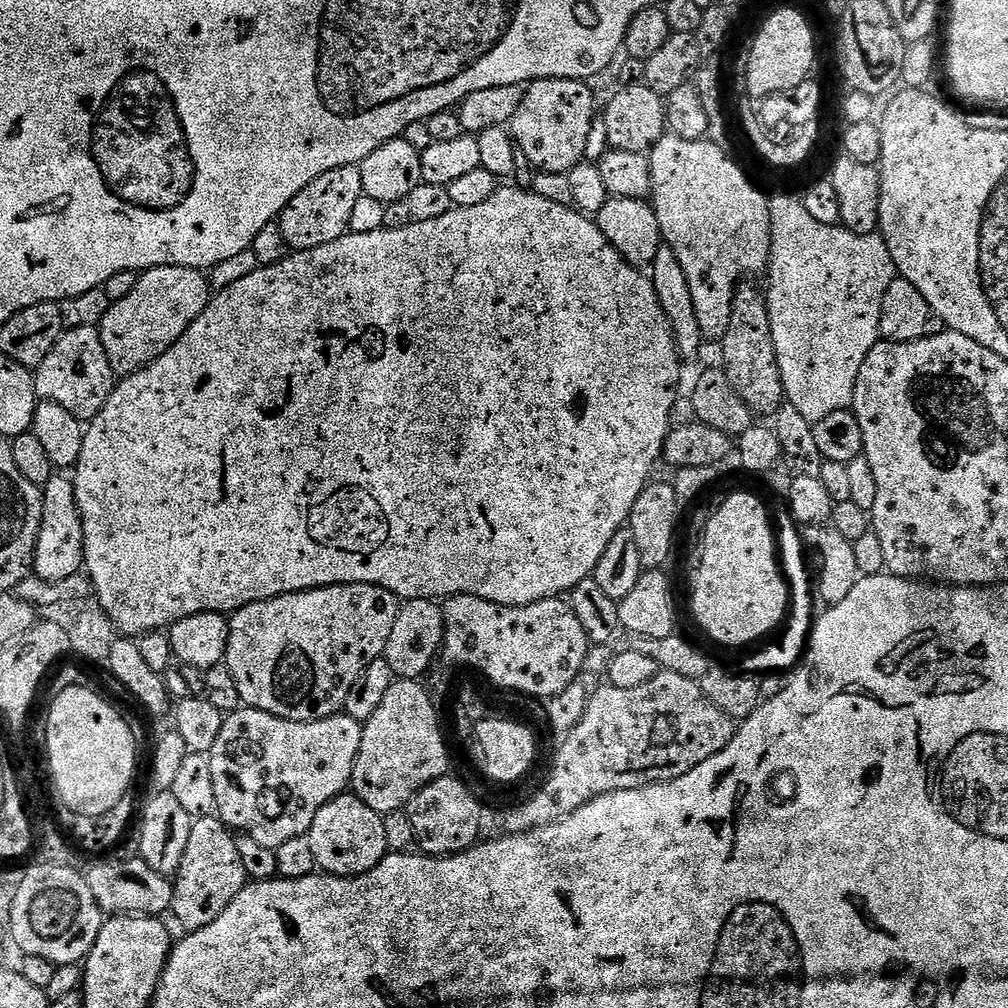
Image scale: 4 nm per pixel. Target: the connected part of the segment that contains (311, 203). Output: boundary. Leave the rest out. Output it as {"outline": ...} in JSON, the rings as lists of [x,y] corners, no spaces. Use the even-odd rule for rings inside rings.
{"outline":[[[349,166],[343,170],[327,172],[314,182],[310,182],[290,203],[285,206],[278,217],[280,232],[292,250],[317,248],[326,242],[334,242],[339,236],[348,232],[350,213],[354,202],[362,194],[362,174],[359,167]]]}

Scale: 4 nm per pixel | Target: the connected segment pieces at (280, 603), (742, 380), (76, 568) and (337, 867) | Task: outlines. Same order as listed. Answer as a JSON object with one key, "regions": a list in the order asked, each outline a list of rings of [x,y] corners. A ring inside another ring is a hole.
{"regions":[[[[331,584],[325,588],[311,588],[305,592],[287,592],[284,596],[275,596],[269,600],[259,600],[242,606],[237,612],[231,613],[228,620],[228,655],[226,657],[230,674],[234,674],[234,686],[238,686],[241,705],[257,708],[266,714],[274,714],[278,718],[294,722],[321,720],[343,713],[346,694],[350,694],[350,685],[354,683],[354,678],[358,678],[361,667],[381,655],[382,628],[380,632],[380,624],[384,626],[393,621],[397,609],[397,597],[389,596],[384,588],[369,584]]],[[[741,282],[736,286],[730,310],[730,326],[726,330],[722,347],[724,363],[722,369],[733,384],[734,390],[748,404],[753,413],[775,413],[785,403],[782,370],[778,370],[778,354],[774,354],[774,334],[770,334],[768,297],[755,288],[755,283]]],[[[54,474],[42,486],[42,522],[36,543],[36,557],[32,563],[34,575],[51,586],[67,582],[81,575],[84,568],[84,531],[76,505],[76,486],[64,474]]],[[[355,794],[335,796],[314,814],[307,835],[310,850],[314,850],[317,869],[330,876],[360,876],[369,872],[389,855],[384,816],[370,810]]]]}

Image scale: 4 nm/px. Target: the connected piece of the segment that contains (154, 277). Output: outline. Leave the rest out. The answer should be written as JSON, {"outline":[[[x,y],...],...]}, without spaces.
{"outline":[[[149,268],[117,304],[115,301],[109,307],[98,327],[106,358],[117,377],[131,376],[139,368],[154,363],[162,353],[176,345],[186,329],[204,313],[210,299],[208,280],[204,276],[207,275],[198,268]]]}

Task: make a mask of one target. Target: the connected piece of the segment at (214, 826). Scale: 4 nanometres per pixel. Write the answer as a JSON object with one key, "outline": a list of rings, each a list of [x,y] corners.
{"outline":[[[219,815],[201,816],[193,819],[190,839],[186,841],[186,854],[182,854],[182,862],[177,870],[172,886],[172,907],[171,915],[176,915],[178,923],[188,932],[197,932],[200,928],[205,928],[234,902],[234,898],[243,890],[245,884],[249,883],[246,874],[246,866],[242,866],[242,858],[238,858],[238,846],[233,829],[229,828]]]}

